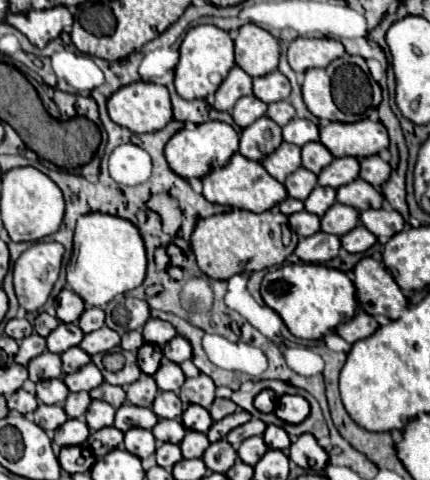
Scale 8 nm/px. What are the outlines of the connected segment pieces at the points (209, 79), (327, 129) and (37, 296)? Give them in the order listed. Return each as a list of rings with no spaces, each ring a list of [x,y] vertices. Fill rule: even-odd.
[[[201,24],[191,28],[183,42],[181,42],[181,60],[175,68],[175,88],[177,94],[185,100],[195,100],[195,98],[207,98],[209,94],[215,94],[227,72],[235,66],[233,62],[233,40],[229,32],[211,26],[211,24]]]
[[[369,118],[343,124],[343,122],[329,122],[321,126],[321,144],[329,148],[333,156],[355,156],[365,158],[373,156],[379,150],[387,148],[389,138],[387,130],[381,122],[373,122]]]
[[[37,242],[27,248],[13,266],[15,294],[21,308],[37,312],[49,298],[63,260],[65,248],[57,242]]]

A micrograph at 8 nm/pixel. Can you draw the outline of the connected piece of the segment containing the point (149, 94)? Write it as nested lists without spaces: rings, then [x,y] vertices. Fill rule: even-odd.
[[[143,80],[121,86],[115,94],[111,94],[109,100],[107,100],[107,110],[109,110],[109,116],[111,116],[113,122],[129,128],[135,134],[155,132],[155,130],[163,128],[173,118],[167,88],[159,86],[159,84],[153,84],[153,82],[143,82]]]

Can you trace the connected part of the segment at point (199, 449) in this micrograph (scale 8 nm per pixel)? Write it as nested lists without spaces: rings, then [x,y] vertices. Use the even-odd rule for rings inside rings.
[[[187,430],[185,438],[179,444],[179,448],[183,452],[183,458],[201,458],[205,454],[207,446],[209,446],[209,440],[207,440],[205,434],[189,432],[189,430]]]

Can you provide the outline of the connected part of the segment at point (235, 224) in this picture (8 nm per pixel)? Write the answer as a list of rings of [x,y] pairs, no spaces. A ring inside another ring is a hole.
[[[231,210],[223,214],[213,214],[209,218],[197,220],[191,234],[191,250],[203,274],[213,280],[227,280],[233,274],[265,270],[281,264],[297,246],[297,236],[291,232],[291,242],[283,244],[281,226],[287,224],[287,216],[277,210],[265,210],[261,214],[249,210]]]

